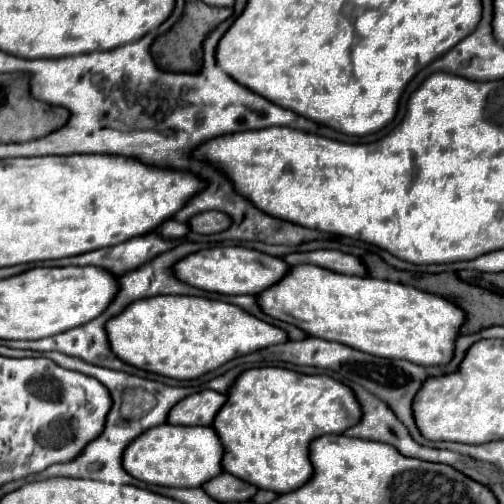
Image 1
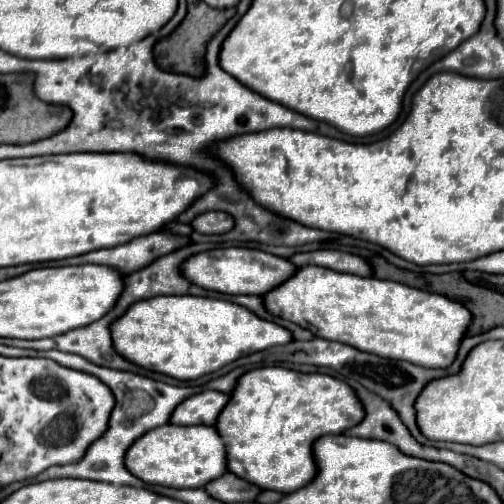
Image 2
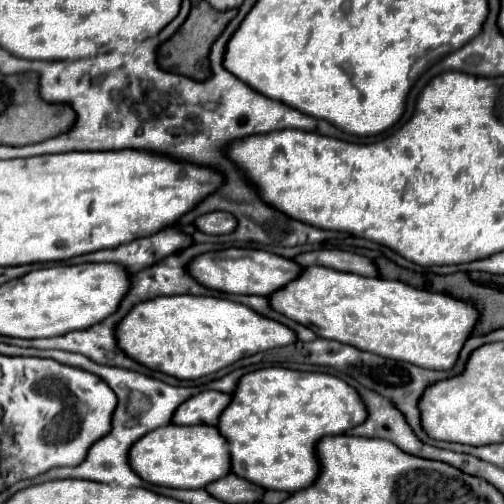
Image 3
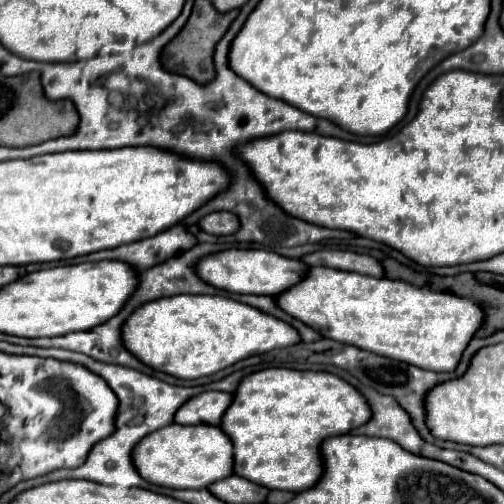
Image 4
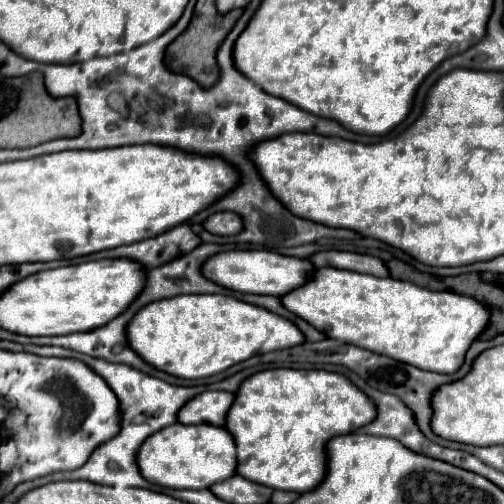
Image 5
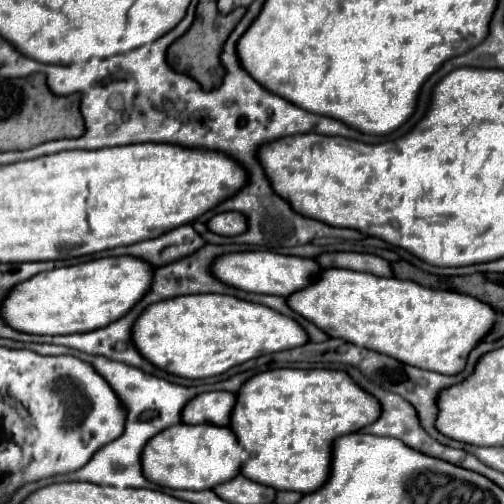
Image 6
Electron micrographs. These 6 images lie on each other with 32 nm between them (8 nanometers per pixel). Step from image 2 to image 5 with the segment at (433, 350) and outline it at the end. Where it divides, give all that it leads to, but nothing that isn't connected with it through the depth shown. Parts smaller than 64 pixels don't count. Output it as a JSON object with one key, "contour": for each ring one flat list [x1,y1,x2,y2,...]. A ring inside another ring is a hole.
{"contour":[[316,268,316,276,312,276,312,280,304,284,304,288,288,292,288,296,282,298,282,304,288,312,298,314,310,326,320,330,326,338,334,338,346,344,356,344,358,348,368,348,376,354,392,356,394,360,404,360,408,364,416,364,418,368,442,374,456,372,462,366,466,350,490,320,488,310,482,304,478,304,474,298,460,296,454,292,432,292,412,282,394,280,394,278,376,278,336,268]]}

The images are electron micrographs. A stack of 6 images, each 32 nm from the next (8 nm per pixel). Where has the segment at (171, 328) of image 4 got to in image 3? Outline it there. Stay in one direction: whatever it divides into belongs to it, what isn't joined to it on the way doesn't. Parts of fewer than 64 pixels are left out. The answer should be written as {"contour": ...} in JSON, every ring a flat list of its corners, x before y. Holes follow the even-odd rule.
{"contour":[[160,296,140,302,116,328,120,350,138,364,180,380,196,380,256,352,296,342,296,334,248,306,214,296]]}

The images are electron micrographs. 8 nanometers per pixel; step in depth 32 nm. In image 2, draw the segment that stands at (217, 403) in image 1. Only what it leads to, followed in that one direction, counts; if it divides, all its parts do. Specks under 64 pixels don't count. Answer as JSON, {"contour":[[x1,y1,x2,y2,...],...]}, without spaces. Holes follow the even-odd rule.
{"contour":[[204,390,200,394,194,394,186,398,182,404,176,406,176,410,170,416,172,424,204,424,214,426,216,416,226,406,228,396,216,390]]}

